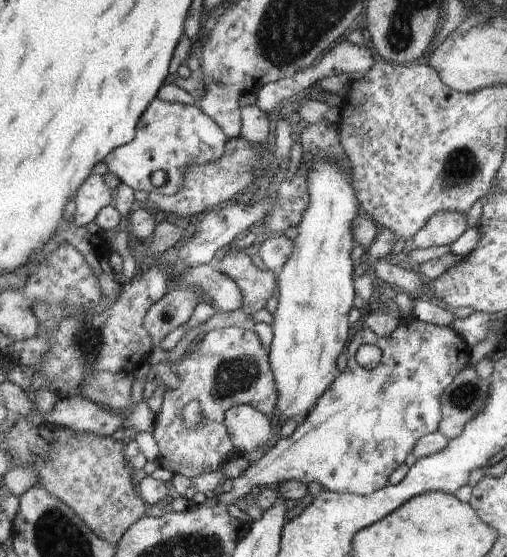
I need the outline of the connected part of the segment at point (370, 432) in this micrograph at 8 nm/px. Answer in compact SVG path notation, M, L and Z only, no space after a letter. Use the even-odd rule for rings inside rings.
M413 316L401 321L387 338L379 338L370 330L359 328L344 351L348 366L317 399L314 408L299 422L294 434L286 439L277 437L261 460L248 466L240 478L232 480L234 486L230 492L219 490L217 504L227 510L231 505L239 505L254 485L260 488L269 485L276 487L290 480L306 484L319 482L323 490L336 493L370 495L381 490L389 484L389 476L414 451L420 438L439 431L442 394L456 376L469 367L469 352L470 348L452 328L420 322ZM364 344L376 346L381 351L380 364L374 369L362 368L354 360L356 350Z

